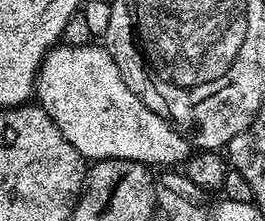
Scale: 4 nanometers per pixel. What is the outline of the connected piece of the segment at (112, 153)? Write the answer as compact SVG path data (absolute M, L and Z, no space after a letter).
M104 45L54 46L41 61L35 98L59 132L86 160L126 158L144 162L150 168L177 168L191 157L191 143L127 88Z

